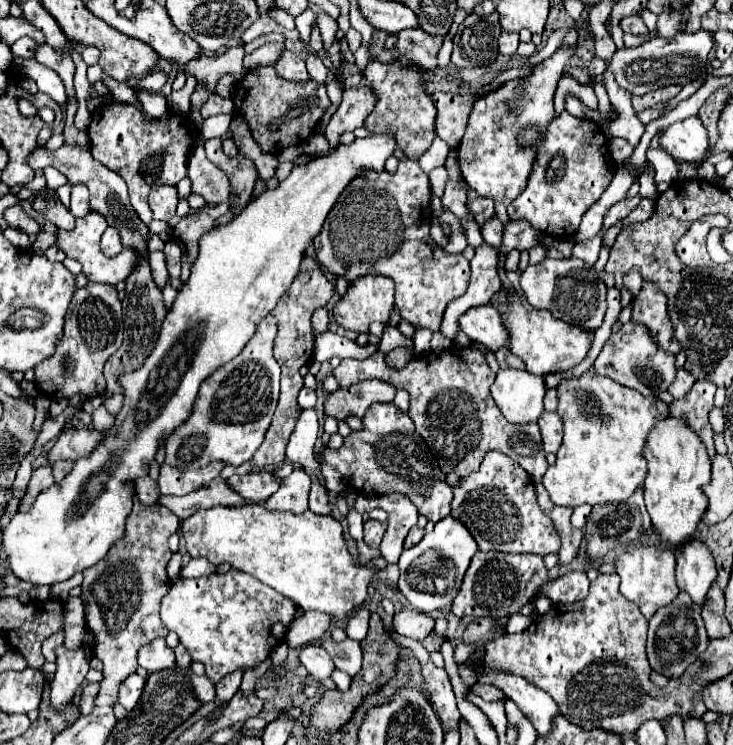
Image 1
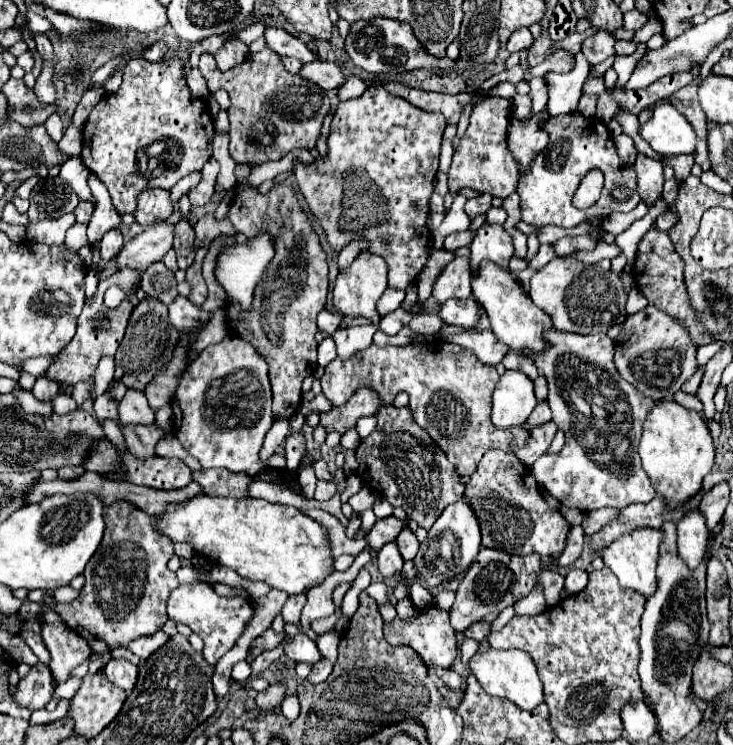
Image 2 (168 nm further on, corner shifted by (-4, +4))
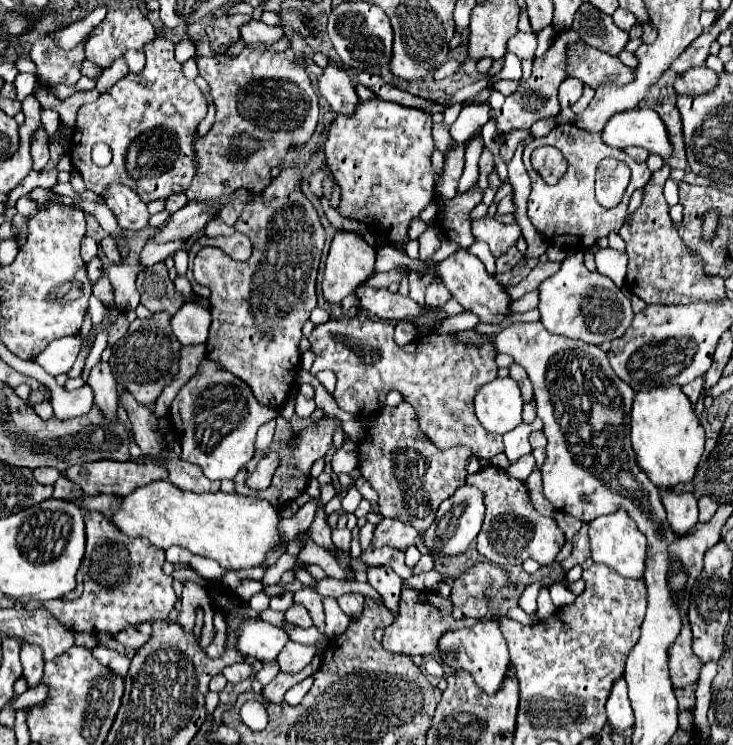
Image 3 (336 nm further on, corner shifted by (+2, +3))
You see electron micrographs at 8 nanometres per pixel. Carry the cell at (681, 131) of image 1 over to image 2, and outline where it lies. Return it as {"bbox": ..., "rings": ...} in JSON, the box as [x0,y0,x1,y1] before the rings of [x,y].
{"bbox":[640,104,696,156],"rings":[[[660,104],[652,118],[640,126],[640,136],[662,156],[692,154],[696,132],[690,122],[670,104]]]}

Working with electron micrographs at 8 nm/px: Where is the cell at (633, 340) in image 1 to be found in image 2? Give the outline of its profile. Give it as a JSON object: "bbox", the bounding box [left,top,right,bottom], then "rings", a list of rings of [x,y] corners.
{"bbox":[614,306,696,400],"rings":[[[646,306],[626,318],[614,348],[618,374],[654,400],[670,400],[696,370],[696,344],[690,342],[688,330],[676,318],[670,318],[654,306]]]}

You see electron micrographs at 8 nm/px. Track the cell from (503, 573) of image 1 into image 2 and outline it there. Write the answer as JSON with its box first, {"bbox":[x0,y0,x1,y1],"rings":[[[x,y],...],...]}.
{"bbox":[450,546,564,632],"rings":[[[482,546],[474,564],[464,574],[464,578],[456,590],[456,600],[450,608],[450,624],[454,626],[454,630],[464,632],[474,622],[480,622],[484,618],[490,618],[490,616],[502,612],[508,606],[514,606],[516,600],[528,596],[536,584],[542,586],[546,604],[552,606],[560,600],[560,592],[564,588],[564,576],[560,576],[556,570],[542,568],[542,560],[538,554],[512,556],[502,550],[492,550],[492,548]]]}

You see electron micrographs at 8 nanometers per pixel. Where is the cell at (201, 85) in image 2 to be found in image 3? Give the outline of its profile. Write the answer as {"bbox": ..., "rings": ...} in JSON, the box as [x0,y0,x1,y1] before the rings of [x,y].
{"bbox":[176,39,196,63],"rings":[[[184,39],[184,41],[176,43],[176,59],[178,59],[180,63],[184,63],[186,59],[190,59],[194,53],[196,53],[196,47],[194,47],[192,41]]]}

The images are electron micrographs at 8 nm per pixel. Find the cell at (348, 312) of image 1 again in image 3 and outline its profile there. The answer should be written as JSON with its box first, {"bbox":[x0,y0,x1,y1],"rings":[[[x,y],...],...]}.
{"bbox":[322,231,376,303],"rings":[[[336,231],[332,245],[330,245],[328,259],[326,259],[324,279],[322,279],[322,293],[324,293],[326,301],[340,303],[346,295],[350,295],[354,291],[356,283],[364,283],[374,273],[374,263],[376,263],[374,247],[370,247],[358,233]]]}

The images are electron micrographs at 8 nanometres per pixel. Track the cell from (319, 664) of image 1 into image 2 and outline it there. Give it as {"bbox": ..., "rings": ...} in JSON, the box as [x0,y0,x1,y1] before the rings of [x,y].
{"bbox":[284,634,322,664],"rings":[[[296,634],[294,640],[286,646],[284,654],[292,662],[306,662],[306,664],[318,664],[322,660],[322,654],[314,640],[310,640],[306,634]]]}

